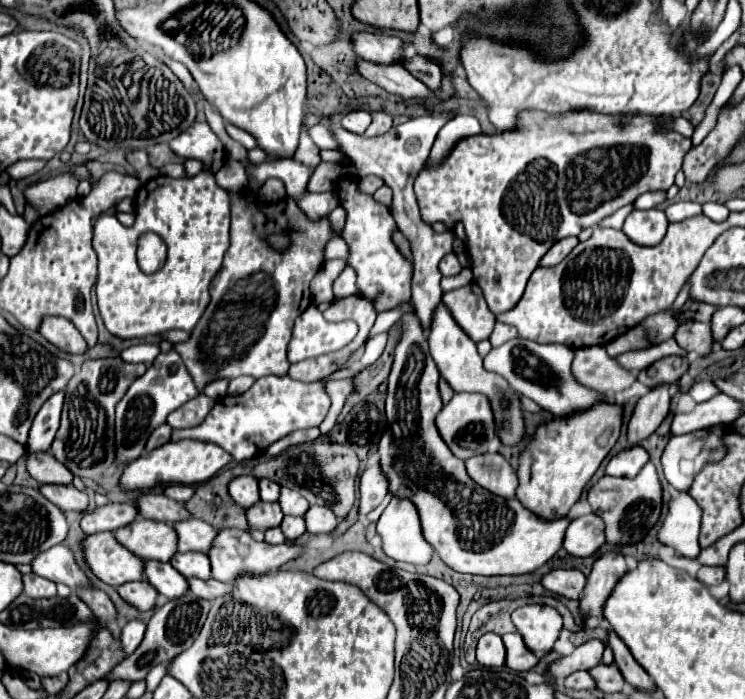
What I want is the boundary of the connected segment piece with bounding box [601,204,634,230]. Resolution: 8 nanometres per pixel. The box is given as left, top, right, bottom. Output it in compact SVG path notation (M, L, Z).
M633 204L626 205L618 209L614 214L602 220L601 225L604 227L610 227L620 230L622 228L624 220L633 209Z

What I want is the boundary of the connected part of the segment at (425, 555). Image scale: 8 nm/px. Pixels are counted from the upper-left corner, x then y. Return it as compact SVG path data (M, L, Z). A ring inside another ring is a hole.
M392 498L384 508L376 530L382 536L384 552L390 558L412 564L426 564L430 560L432 546L422 534L420 516L412 500Z

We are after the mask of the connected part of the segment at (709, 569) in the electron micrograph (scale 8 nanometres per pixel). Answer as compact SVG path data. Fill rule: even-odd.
M700 566L700 570L698 570L698 580L702 580L704 584L708 584L708 586L716 586L716 584L720 584L722 580L724 580L724 568L722 566Z

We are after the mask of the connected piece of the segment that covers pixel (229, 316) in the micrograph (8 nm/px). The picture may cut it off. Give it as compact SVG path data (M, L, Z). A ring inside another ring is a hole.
M228 192L228 196L232 218L230 248L224 254L220 272L212 280L212 300L190 340L172 344L200 390L216 378L238 378L244 374L262 378L288 372L286 346L294 320L308 308L308 284L324 264L326 244L342 236L342 232L332 228L328 216L310 220L292 196L278 204L250 202L242 192ZM272 234L288 236L290 246L286 250L272 248L268 244Z

